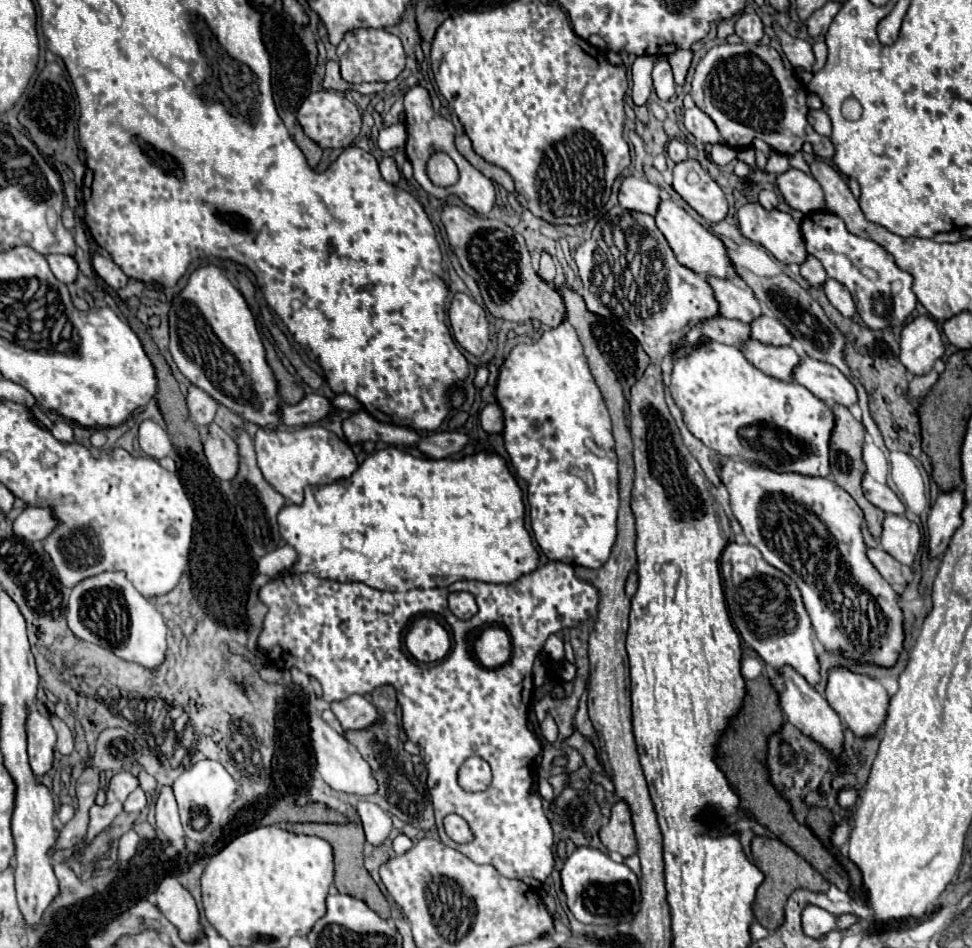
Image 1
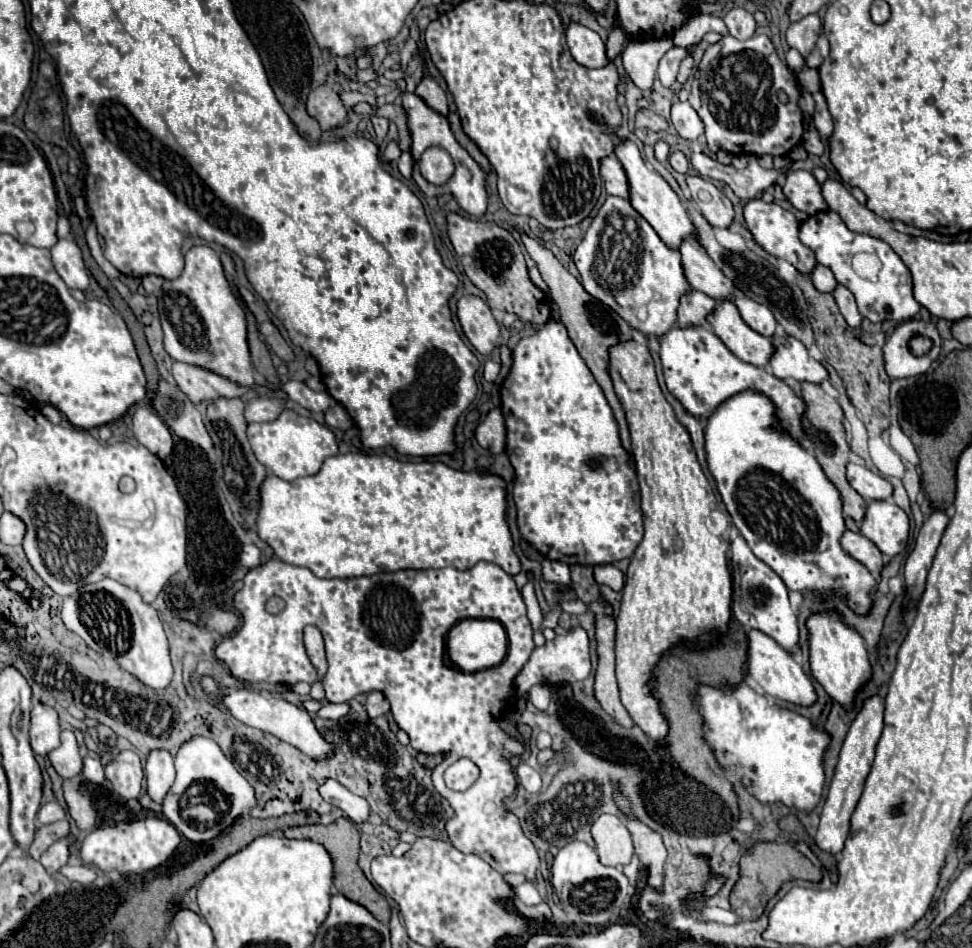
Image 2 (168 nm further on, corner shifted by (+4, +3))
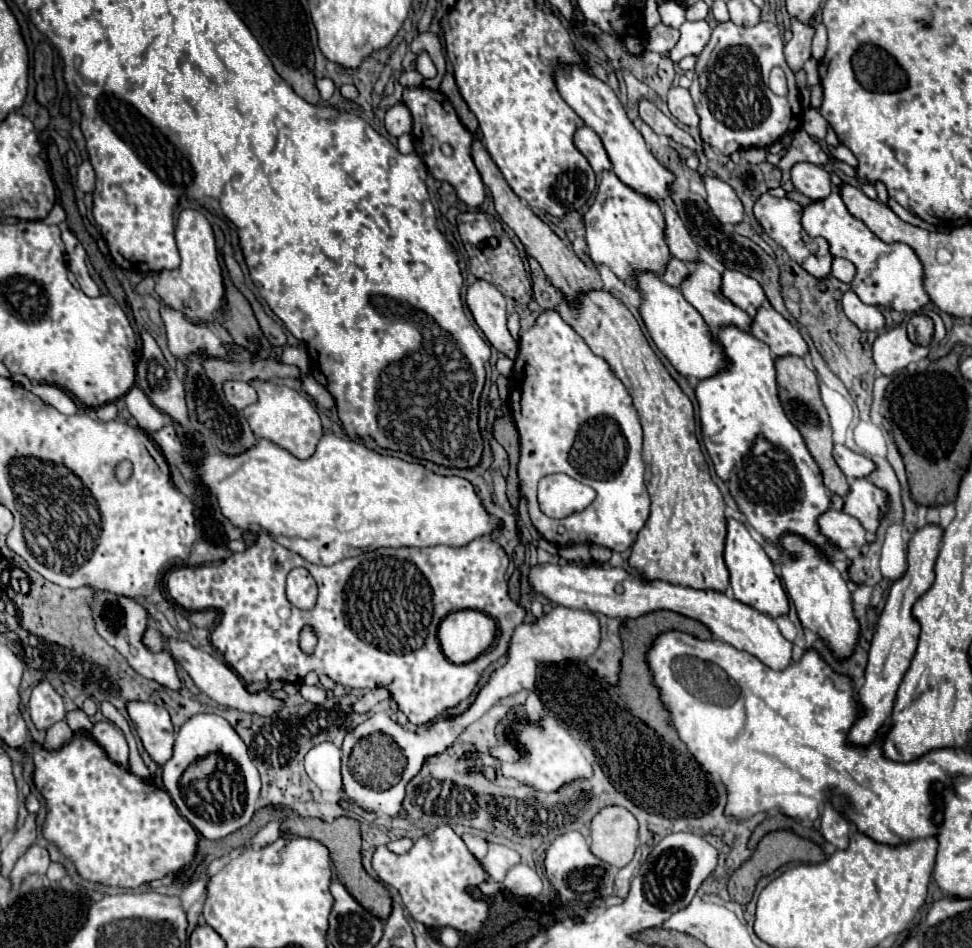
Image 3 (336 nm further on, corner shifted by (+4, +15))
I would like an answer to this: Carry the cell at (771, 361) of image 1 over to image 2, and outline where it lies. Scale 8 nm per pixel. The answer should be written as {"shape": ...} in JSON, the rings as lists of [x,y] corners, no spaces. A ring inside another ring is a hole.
{"shape":[[[719,300],[707,316],[707,324],[721,338],[721,342],[743,362],[753,366],[767,366],[773,354],[771,338],[761,336],[749,328],[731,300]]]}

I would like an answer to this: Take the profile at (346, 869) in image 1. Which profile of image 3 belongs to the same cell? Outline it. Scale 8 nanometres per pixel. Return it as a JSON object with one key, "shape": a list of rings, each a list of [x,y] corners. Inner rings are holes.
{"shape":[[[339,816],[333,822],[323,822],[319,818],[299,818],[299,820],[285,820],[283,822],[283,832],[291,832],[295,836],[305,836],[305,838],[315,838],[319,842],[323,842],[329,852],[331,852],[331,860],[333,866],[337,870],[339,882],[351,892],[351,896],[355,896],[355,900],[359,900],[359,904],[363,904],[363,908],[367,908],[371,914],[379,916],[381,920],[387,920],[387,916],[391,914],[391,896],[385,890],[385,886],[377,880],[373,880],[363,864],[361,864],[361,834],[359,834],[359,822],[355,818],[347,818],[347,816]]]}

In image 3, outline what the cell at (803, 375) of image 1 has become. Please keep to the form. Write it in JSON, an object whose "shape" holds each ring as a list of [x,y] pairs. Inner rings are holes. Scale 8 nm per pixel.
{"shape":[[[759,308],[757,316],[753,318],[751,334],[763,340],[771,348],[771,354],[775,358],[783,358],[787,354],[803,358],[805,354],[809,354],[809,346],[799,330],[793,328],[793,324],[773,308]]]}

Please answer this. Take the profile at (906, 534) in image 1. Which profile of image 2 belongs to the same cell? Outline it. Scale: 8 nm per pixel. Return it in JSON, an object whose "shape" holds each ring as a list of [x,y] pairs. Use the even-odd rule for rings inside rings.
{"shape":[[[873,500],[867,502],[859,532],[885,556],[895,556],[907,544],[909,518],[893,500]]]}

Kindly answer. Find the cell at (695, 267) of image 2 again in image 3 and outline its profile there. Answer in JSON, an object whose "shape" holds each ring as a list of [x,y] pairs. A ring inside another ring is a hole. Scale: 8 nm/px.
{"shape":[[[663,206],[663,214],[667,216],[667,230],[665,230],[665,238],[669,244],[669,250],[675,258],[687,262],[687,264],[695,264],[701,260],[699,256],[699,248],[697,244],[691,240],[685,224],[681,222],[679,214],[675,208]]]}

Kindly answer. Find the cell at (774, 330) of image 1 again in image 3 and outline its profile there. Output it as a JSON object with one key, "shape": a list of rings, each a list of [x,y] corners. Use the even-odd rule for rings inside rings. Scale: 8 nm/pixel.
{"shape":[[[725,270],[723,274],[723,286],[721,292],[725,298],[729,298],[735,306],[743,308],[749,316],[755,316],[757,310],[767,302],[767,296],[757,280],[751,280],[749,276],[743,276],[735,270]]]}

